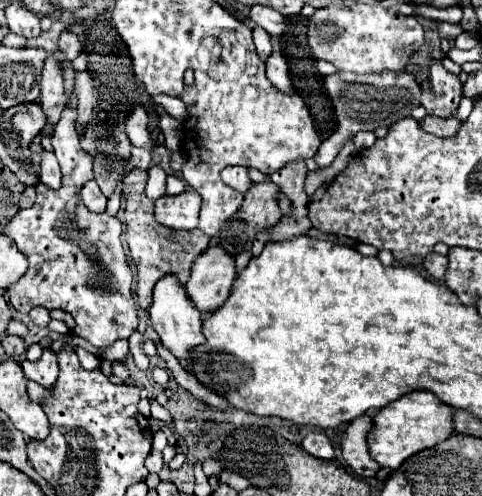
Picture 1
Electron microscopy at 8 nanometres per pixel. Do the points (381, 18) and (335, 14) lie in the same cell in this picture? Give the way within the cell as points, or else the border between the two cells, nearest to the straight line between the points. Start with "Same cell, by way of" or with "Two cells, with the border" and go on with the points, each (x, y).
Same cell, by way of (359, 30)

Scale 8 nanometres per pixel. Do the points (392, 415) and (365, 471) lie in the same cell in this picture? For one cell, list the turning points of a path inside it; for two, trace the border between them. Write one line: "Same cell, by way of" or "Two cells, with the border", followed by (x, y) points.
Two cells, with the border (372, 415), (373, 427), (368, 437), (368, 447), (370, 450), (370, 455), (381, 466)

